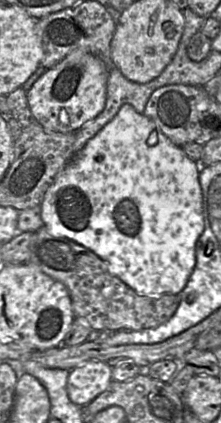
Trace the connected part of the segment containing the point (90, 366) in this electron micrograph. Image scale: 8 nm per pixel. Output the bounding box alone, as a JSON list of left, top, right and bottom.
[67,361,112,407]

